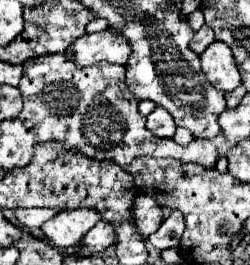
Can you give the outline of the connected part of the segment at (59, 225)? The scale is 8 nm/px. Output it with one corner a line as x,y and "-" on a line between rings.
71,209
59,211
53,219
41,225
41,231
49,239
51,245
59,249
77,247
77,243
85,237
85,233
99,221
99,213
93,209

